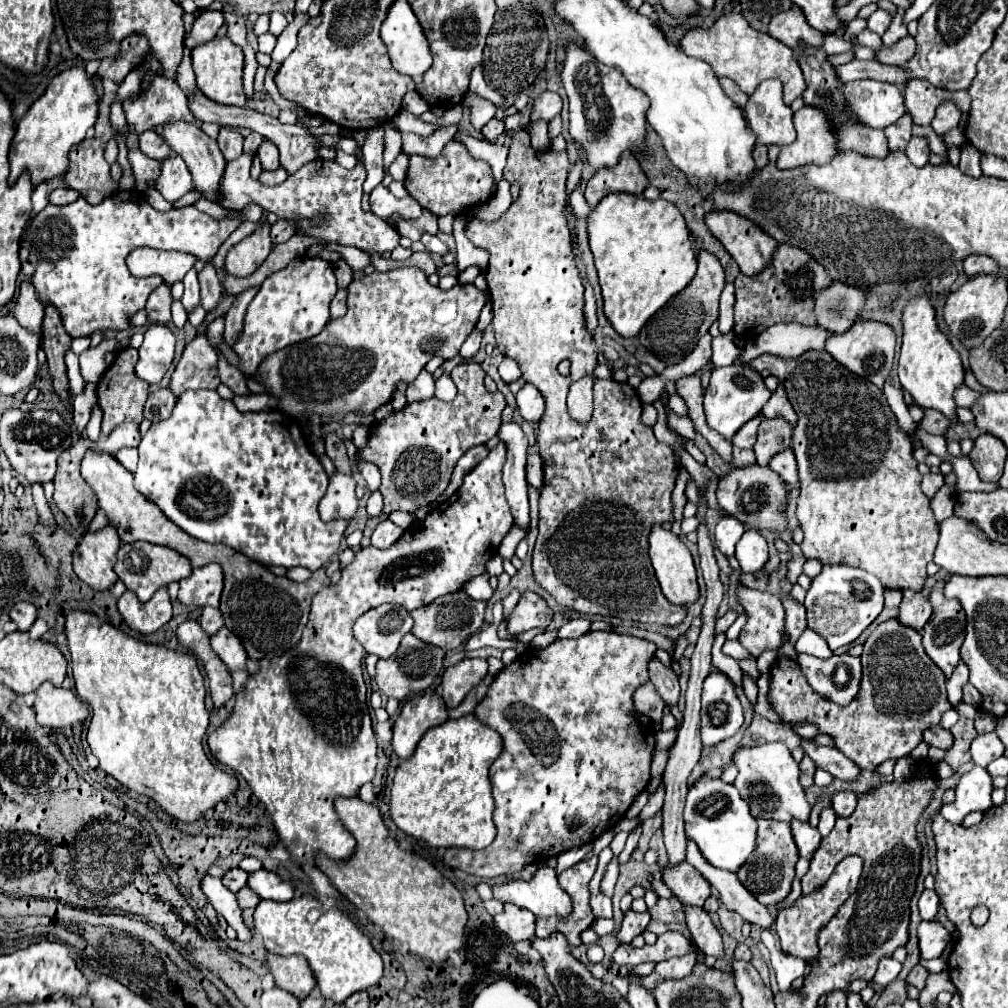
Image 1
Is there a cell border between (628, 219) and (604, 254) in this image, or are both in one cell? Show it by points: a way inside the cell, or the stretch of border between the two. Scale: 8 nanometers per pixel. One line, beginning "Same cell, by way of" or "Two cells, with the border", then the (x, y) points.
Same cell, by way of (614, 251)

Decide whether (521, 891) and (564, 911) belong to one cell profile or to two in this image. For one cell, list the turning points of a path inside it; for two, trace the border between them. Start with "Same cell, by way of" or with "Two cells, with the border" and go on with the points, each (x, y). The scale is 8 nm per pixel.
Same cell, by way of (561, 907)

